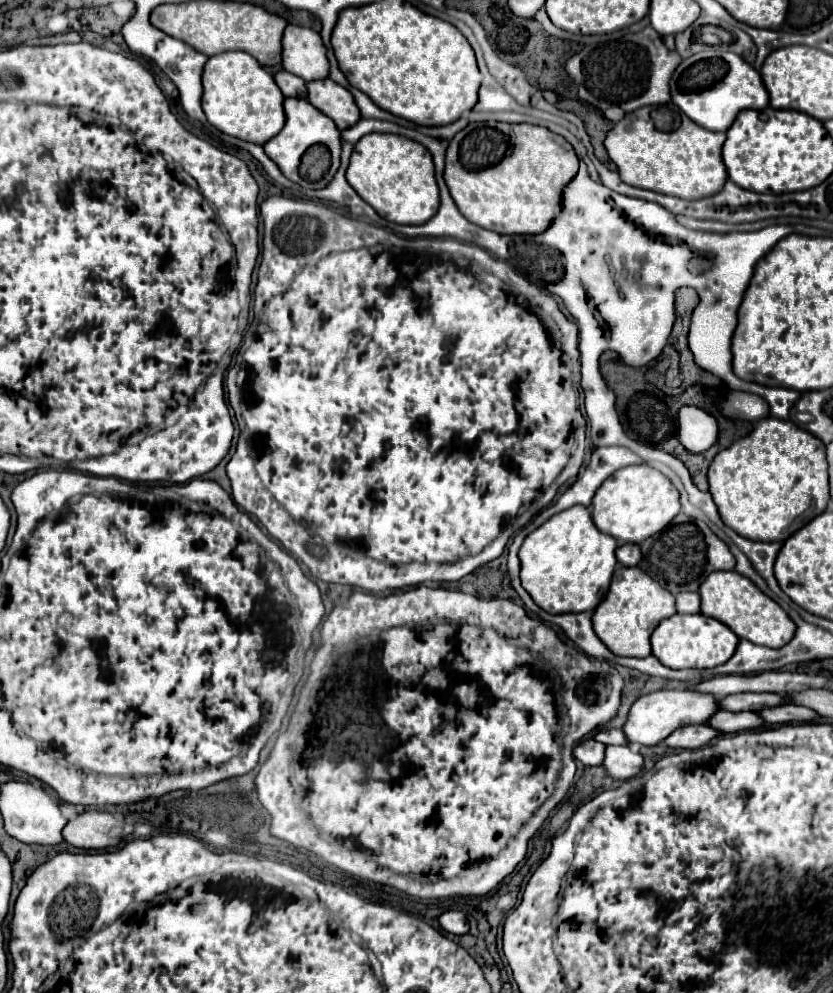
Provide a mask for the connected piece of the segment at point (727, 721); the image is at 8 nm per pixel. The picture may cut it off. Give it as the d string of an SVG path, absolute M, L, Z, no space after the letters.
M719 710L713 720L709 720L709 726L729 734L729 732L745 732L751 728L761 728L765 720L757 712L729 712L729 710Z

